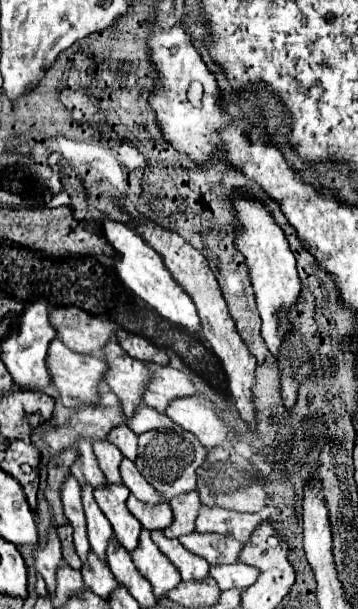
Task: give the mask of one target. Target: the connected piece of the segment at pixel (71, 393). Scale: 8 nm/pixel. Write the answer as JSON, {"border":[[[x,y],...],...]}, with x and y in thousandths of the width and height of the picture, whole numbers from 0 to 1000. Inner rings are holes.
{"border":[[[165,555],[148,558],[148,565],[137,568],[137,585],[131,585],[131,608],[148,617],[148,631],[170,647],[170,657],[182,667],[193,670],[221,670],[221,667],[249,667],[249,663],[271,663],[277,657],[277,627],[288,624],[293,611],[304,608],[304,598],[271,585],[249,585],[249,581],[221,581],[193,575]]]}

